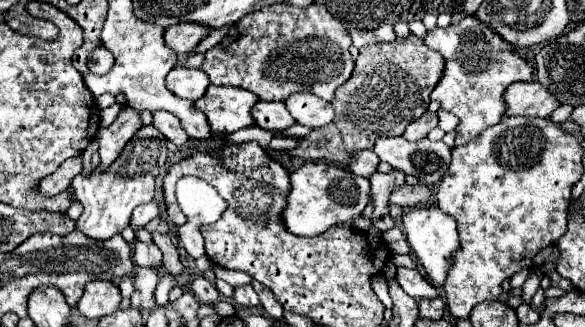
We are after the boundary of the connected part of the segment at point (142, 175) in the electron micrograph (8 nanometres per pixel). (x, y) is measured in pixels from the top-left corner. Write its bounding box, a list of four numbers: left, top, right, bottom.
[72,124,168,240]

